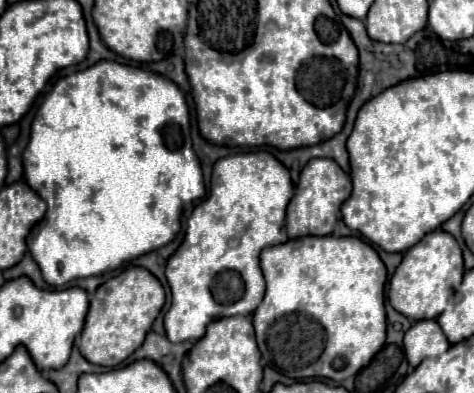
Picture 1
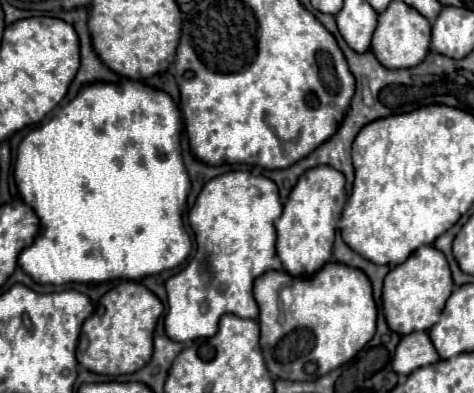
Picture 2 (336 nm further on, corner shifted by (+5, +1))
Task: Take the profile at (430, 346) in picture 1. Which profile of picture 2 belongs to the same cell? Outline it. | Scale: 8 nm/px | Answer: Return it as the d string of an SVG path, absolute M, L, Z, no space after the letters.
M413 332L401 338L393 354L393 370L409 376L413 370L435 364L439 360L427 332Z

